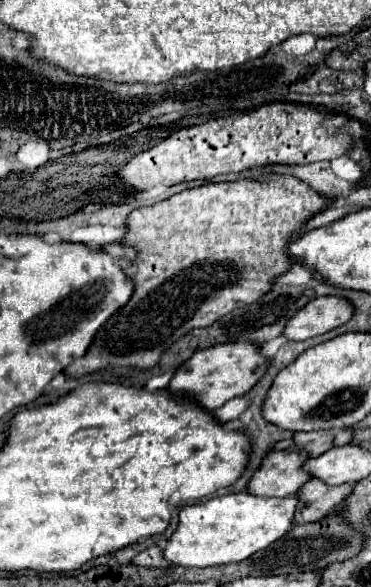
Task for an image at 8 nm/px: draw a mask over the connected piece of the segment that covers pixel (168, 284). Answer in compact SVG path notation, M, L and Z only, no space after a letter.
M270 175L258 181L238 179L230 183L206 183L156 205L134 209L126 219L128 231L120 241L122 247L132 247L136 251L136 259L130 261L134 271L126 271L134 283L134 293L128 303L98 329L86 353L68 365L64 375L84 377L114 367L150 369L160 361L162 353L188 331L208 327L232 309L258 301L272 289L272 281L294 263L286 251L294 233L328 203L328 197L314 193L312 187L296 177Z

